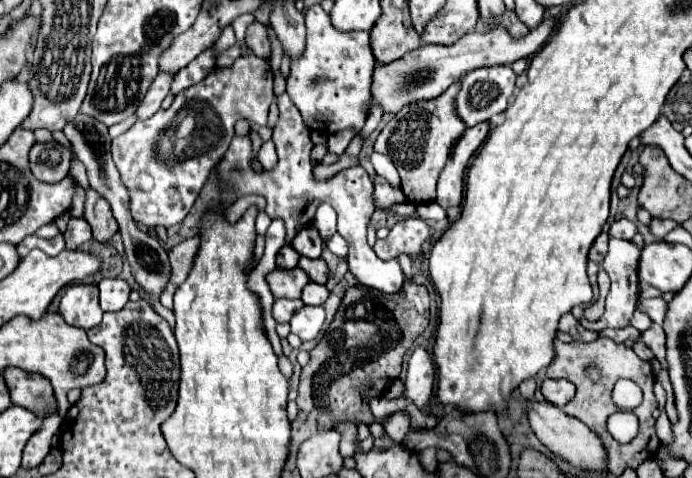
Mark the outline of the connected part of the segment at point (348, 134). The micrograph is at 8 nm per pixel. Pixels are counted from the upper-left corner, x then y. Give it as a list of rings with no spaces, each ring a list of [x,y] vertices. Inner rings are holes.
[[[351,128],[341,130],[341,132],[337,132],[337,134],[331,134],[331,136],[329,136],[329,152],[335,152],[337,156],[343,154],[343,152],[347,150],[349,142],[353,140],[353,136],[355,136],[355,132],[353,132]]]

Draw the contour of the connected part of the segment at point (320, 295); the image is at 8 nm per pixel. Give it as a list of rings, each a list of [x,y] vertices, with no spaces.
[[[309,282],[309,284],[303,288],[301,300],[303,300],[305,304],[315,306],[315,304],[323,304],[323,302],[327,300],[327,296],[329,296],[329,290],[327,290],[325,286],[315,284],[315,282]]]

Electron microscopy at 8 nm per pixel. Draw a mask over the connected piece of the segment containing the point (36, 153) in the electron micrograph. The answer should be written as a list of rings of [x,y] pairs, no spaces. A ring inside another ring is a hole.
[[[35,142],[29,152],[31,172],[41,182],[59,182],[69,174],[71,150],[57,142]]]

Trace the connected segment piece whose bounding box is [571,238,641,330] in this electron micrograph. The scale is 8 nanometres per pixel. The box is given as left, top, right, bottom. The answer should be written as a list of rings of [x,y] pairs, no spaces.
[[[609,238],[609,252],[603,260],[605,272],[611,278],[611,290],[607,296],[607,306],[605,306],[605,314],[597,320],[597,322],[589,322],[583,316],[583,310],[587,306],[575,306],[571,310],[571,314],[587,328],[587,330],[605,330],[605,328],[625,328],[629,326],[629,320],[633,318],[633,312],[637,308],[639,302],[639,278],[637,278],[637,266],[639,266],[639,248],[627,240],[619,240],[619,238]]]

